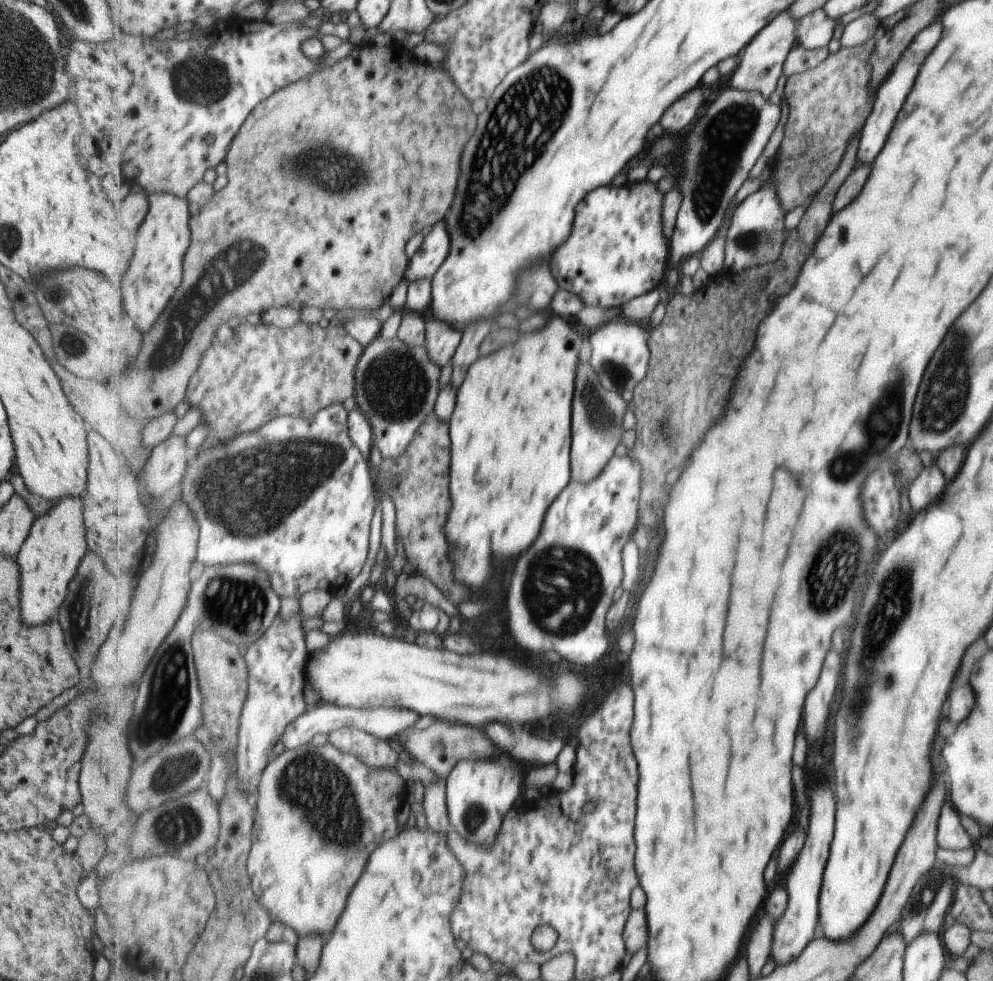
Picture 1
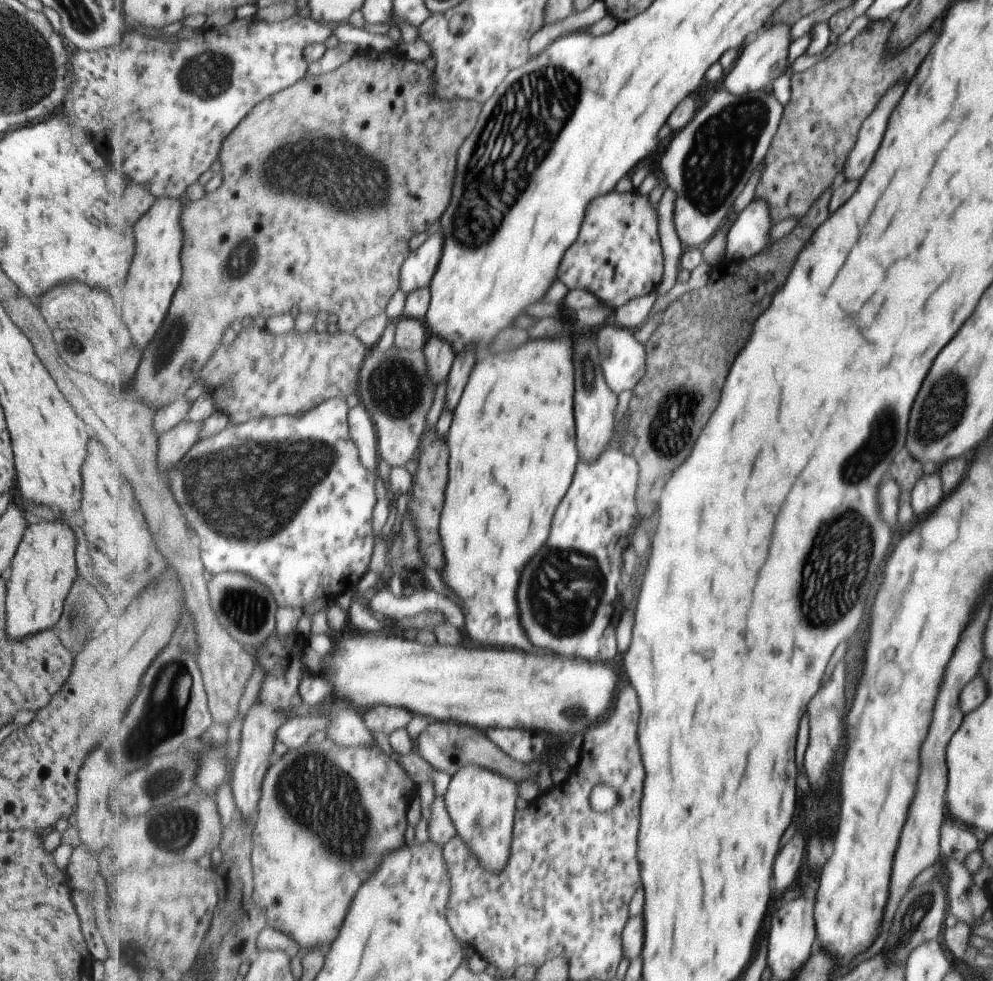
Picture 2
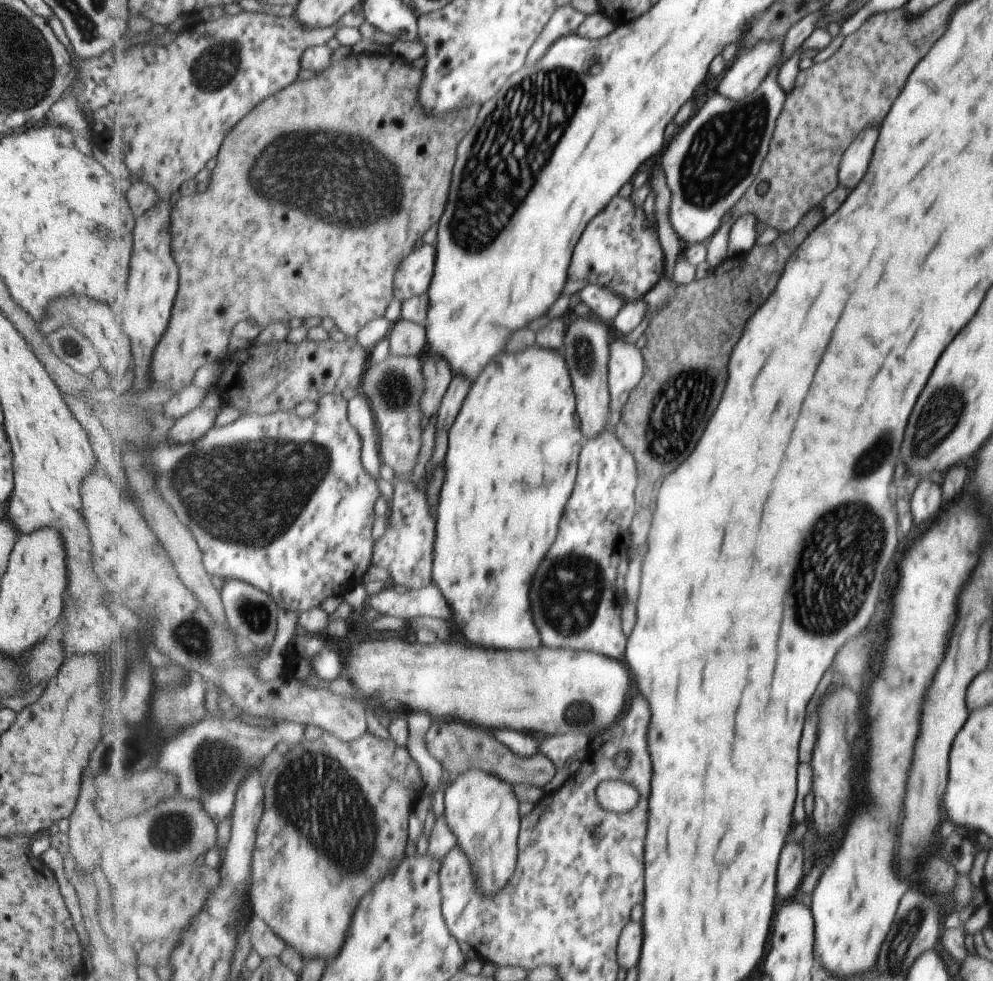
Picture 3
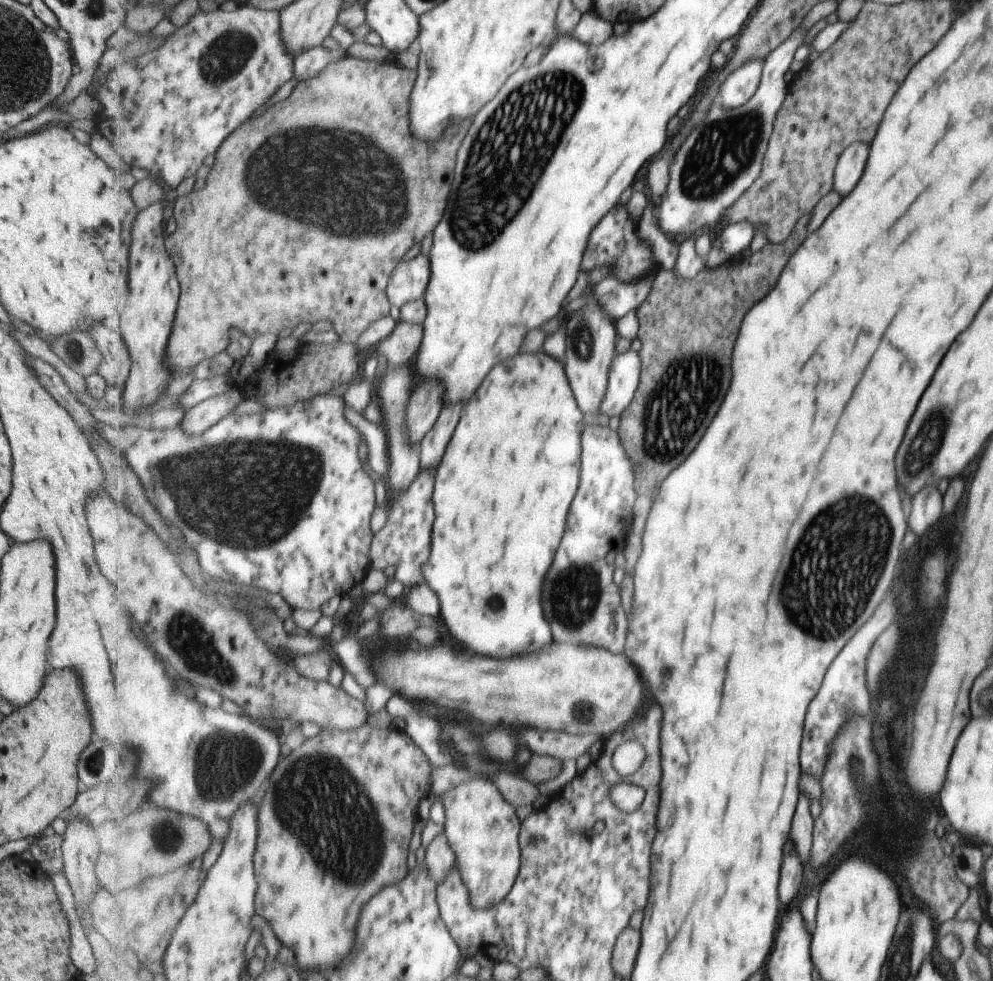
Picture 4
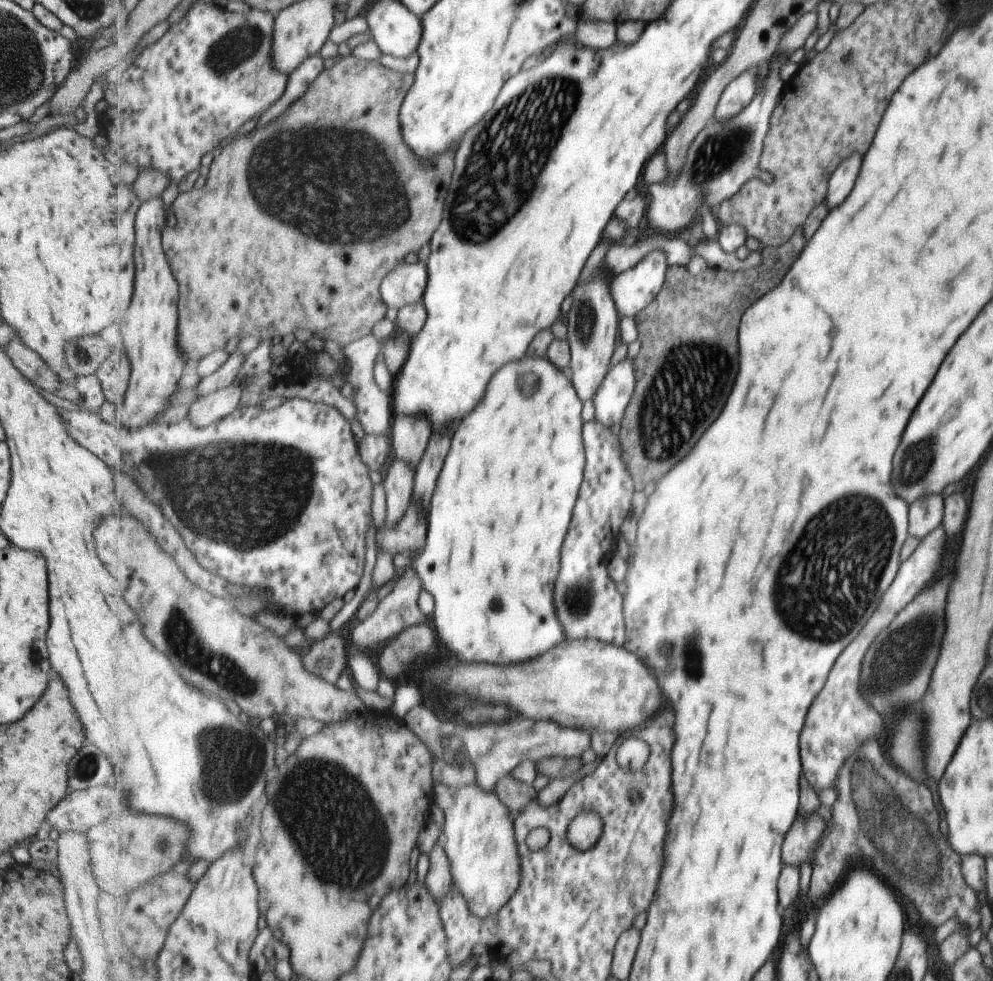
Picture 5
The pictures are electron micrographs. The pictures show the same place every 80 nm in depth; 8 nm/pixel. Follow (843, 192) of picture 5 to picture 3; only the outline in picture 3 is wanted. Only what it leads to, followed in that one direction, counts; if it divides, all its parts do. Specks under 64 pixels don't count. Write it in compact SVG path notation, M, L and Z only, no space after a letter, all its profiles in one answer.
M865 128L853 138L853 143L841 154L836 179L839 186L855 186L867 170L869 156L877 138L877 128Z

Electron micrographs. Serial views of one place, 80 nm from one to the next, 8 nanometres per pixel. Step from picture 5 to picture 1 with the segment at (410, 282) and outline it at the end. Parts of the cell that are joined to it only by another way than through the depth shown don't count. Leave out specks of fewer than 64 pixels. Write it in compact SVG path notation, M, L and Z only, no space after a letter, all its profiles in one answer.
M445 220L438 222L424 237L422 245L411 258L406 272L408 282L433 278L452 249L452 236Z

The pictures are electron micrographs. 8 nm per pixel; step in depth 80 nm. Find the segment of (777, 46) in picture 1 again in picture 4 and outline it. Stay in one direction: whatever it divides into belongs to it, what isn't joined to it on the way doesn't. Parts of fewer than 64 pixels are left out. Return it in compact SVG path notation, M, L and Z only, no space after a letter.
M758 58L746 62L722 82L718 94L725 108L736 109L755 96L764 76L765 61L766 59Z

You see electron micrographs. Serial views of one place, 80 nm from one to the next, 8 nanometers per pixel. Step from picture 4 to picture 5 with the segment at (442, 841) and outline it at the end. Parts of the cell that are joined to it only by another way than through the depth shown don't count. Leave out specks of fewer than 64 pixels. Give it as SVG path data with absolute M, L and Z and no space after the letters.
M436 843L430 850L428 858L429 868L425 882L440 904L440 900L449 892L454 882L452 864L443 844Z

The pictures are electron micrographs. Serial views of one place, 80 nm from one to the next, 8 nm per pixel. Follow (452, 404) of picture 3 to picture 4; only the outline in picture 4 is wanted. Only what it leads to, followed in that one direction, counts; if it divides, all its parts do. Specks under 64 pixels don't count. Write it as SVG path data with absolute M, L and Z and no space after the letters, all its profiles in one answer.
M445 405L435 426L422 438L420 452L421 468L437 467L442 463L447 447L453 438L457 424L461 420L463 406Z

